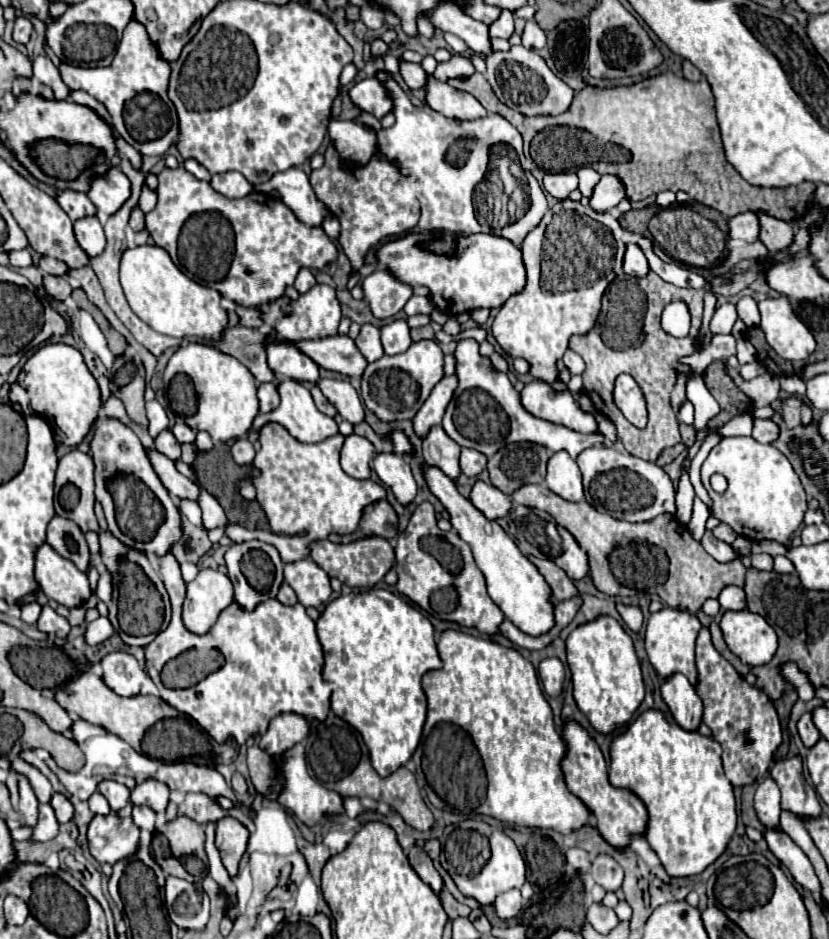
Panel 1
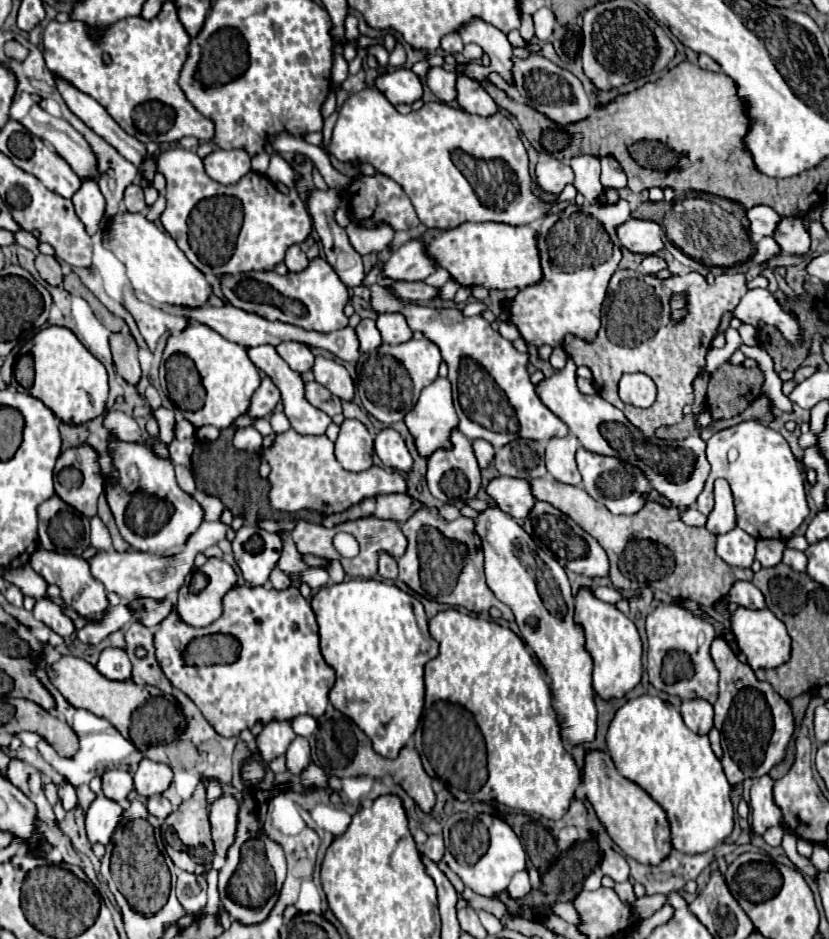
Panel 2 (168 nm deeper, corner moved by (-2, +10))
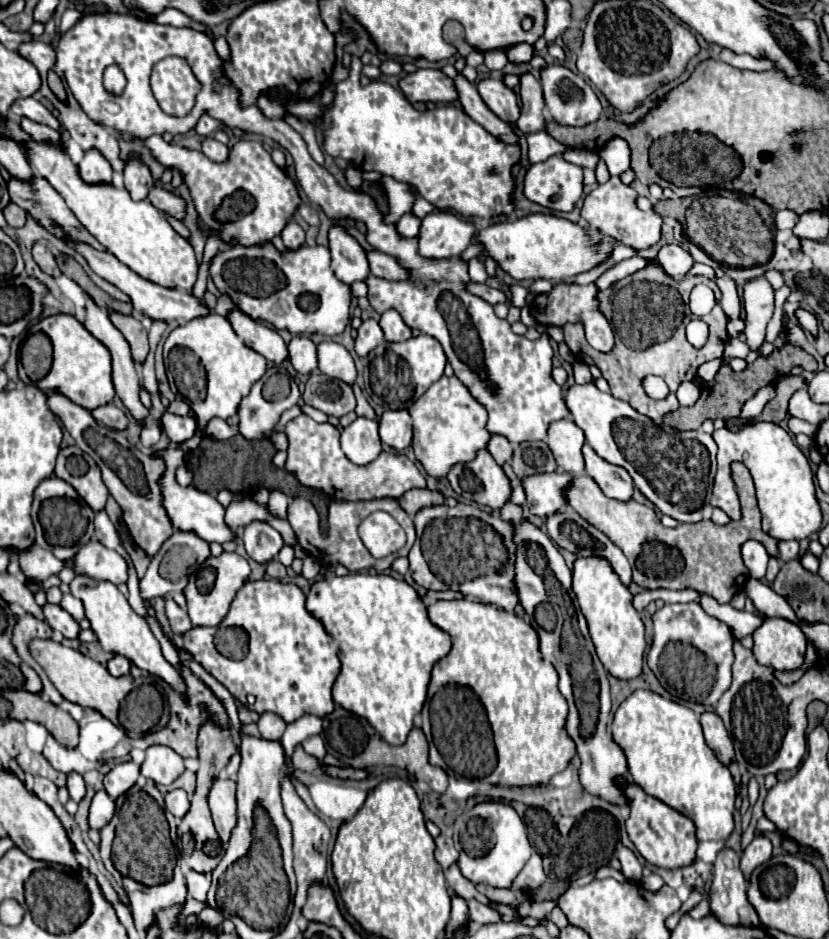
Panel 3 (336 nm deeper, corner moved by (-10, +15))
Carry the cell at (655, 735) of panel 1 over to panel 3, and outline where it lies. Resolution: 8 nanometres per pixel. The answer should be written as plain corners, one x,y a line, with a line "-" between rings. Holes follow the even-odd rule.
636,690
616,710
612,720
612,736
614,736
614,742
626,754
628,774
638,786
644,788
646,794
662,800
664,804
688,816
696,826
698,840
728,840
728,836
734,830
736,784
730,776
728,766
722,764
706,744
698,716
690,708
672,700
666,700
652,690

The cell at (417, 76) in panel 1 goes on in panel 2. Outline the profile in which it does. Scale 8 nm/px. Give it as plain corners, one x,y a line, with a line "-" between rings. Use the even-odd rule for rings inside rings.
430,67
428,71
428,77
426,77
426,85
432,89
432,93
444,101
444,103
450,103
450,101
456,101
456,73
448,73
444,71
442,67

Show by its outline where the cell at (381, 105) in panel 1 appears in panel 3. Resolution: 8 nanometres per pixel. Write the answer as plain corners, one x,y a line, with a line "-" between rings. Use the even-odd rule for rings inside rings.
416,70
400,80
400,90
410,102
452,102
456,100
456,90
452,78
444,76
440,70

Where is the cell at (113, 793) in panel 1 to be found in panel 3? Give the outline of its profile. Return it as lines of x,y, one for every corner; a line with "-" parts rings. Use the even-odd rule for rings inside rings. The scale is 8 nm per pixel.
134,762
118,764
104,776
104,788
112,798
118,798
136,784
138,776
140,776
140,766
136,766

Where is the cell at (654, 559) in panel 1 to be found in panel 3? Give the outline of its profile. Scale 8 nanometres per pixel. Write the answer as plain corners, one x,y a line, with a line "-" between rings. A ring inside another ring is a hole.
732,464
732,478
736,482
740,504
742,504
742,520
730,522
726,526
716,526
710,520
700,520
694,524
680,524
676,528
666,528
658,520
656,512
650,506
630,502
618,502
606,498
598,484
582,474
574,476
572,484
564,488
566,502
592,526
602,530
628,558
632,564
632,580
642,588
672,588
672,590
698,590
716,598
720,604
732,600
734,594
742,590
748,578
748,568
740,556
740,544
754,538
764,546
774,546
772,538
762,530
762,514
758,508
758,500
754,494
754,482
744,464

